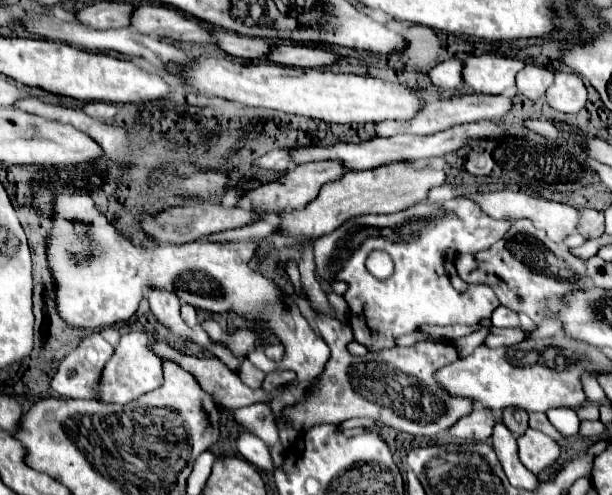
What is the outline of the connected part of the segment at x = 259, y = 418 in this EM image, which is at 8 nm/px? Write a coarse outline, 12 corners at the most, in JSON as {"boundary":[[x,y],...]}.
{"boundary":[[267,402],[233,412],[245,432],[269,444],[275,466],[285,448]]}

